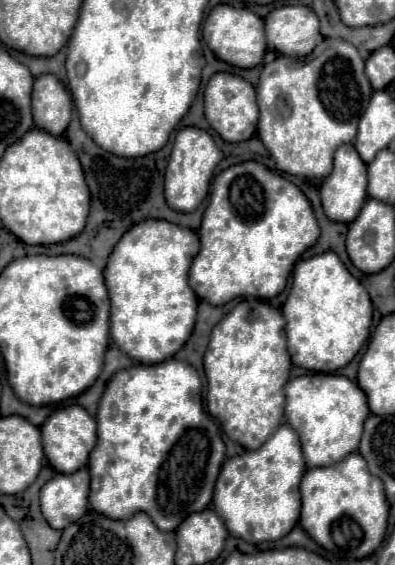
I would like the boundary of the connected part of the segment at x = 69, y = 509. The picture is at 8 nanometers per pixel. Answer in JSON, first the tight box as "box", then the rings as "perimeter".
{"box":[40,467,90,529],"perimeter":[[[86,467],[72,475],[56,473],[40,489],[40,511],[46,523],[54,529],[64,529],[68,523],[78,521],[88,509],[90,475]]]}

